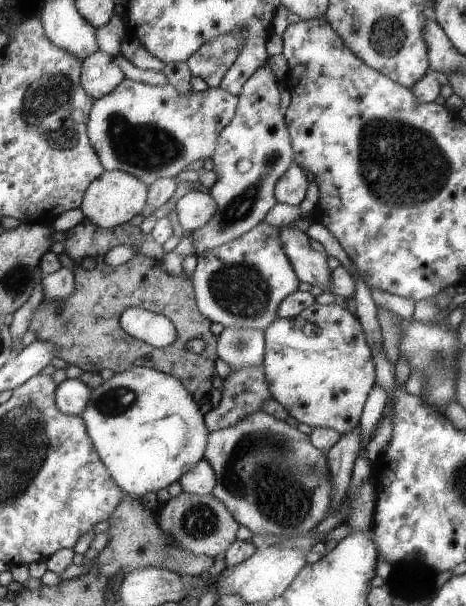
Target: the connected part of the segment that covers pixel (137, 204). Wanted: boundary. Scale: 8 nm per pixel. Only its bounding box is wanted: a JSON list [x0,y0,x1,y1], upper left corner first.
[79,170,147,229]

